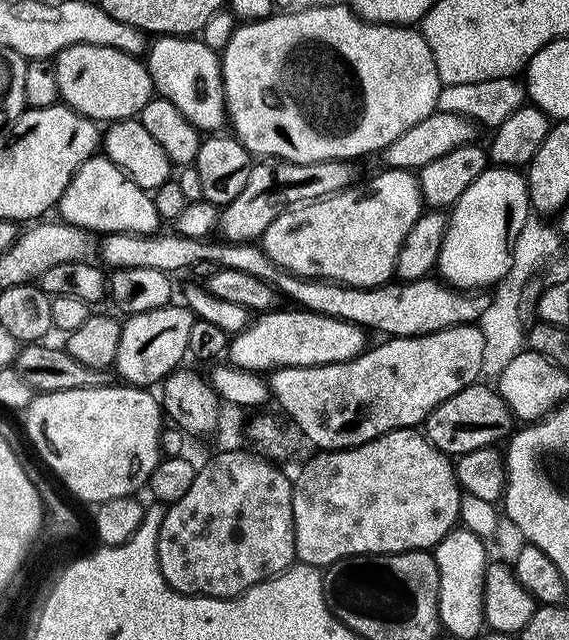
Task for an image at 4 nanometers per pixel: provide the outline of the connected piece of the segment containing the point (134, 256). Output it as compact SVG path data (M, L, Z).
M170 231L167 237L162 236L145 233L105 234L101 238L103 261L101 264L110 265L111 270L155 268L156 271L174 275L177 269L189 270L196 263L211 261L213 265L221 268L245 271L248 275L256 275L256 279L269 281L281 296L283 293L290 300L287 302L305 309L308 313L335 317L353 325L360 325L367 331L375 329L376 332L382 333L378 335L385 335L387 338L419 337L444 331L448 327L475 324L487 310L491 296L486 291L463 291L454 288L433 276L361 289L351 285L341 285L338 281L298 277L286 269L279 269L272 263L272 259L268 259L268 255L258 243L223 243L221 240L218 242L196 237L180 237L174 231Z

